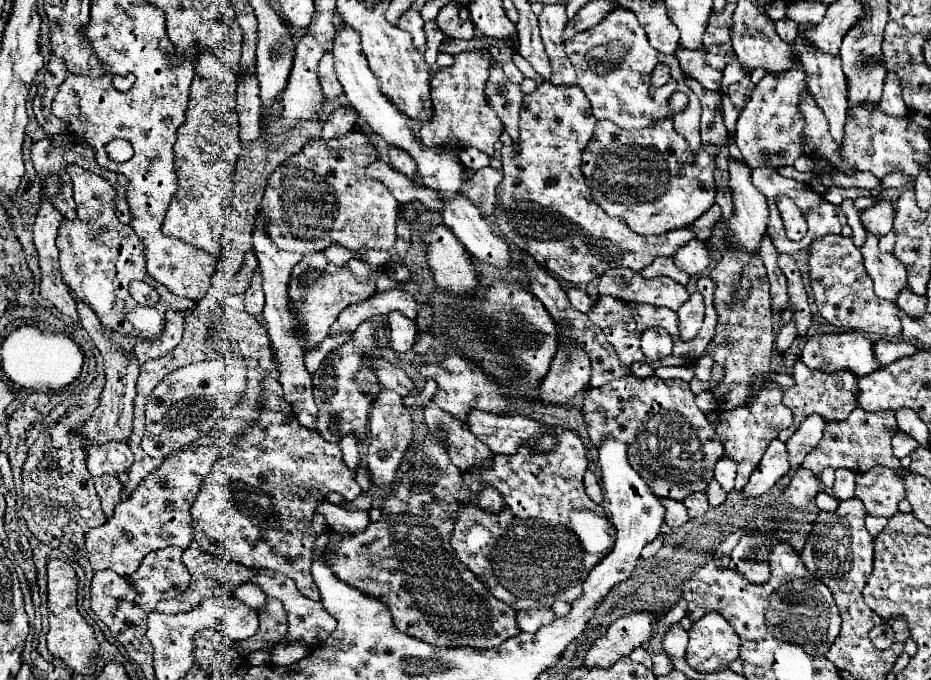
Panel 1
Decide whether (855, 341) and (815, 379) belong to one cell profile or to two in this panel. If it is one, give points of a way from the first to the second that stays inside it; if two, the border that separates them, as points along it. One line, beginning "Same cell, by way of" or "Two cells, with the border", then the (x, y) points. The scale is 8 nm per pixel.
Two cells, with the border (800, 359), (805, 363), (805, 366), (813, 370), (821, 369), (825, 372), (846, 370), (858, 377)

